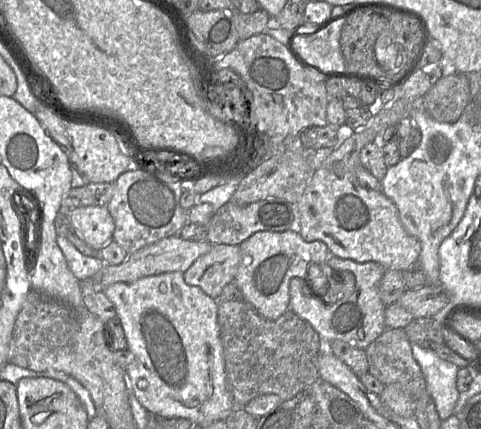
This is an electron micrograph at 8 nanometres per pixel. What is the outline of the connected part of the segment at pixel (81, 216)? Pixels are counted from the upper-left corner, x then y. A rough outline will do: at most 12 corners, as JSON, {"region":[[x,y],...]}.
{"region":[[106,206],[71,209],[77,235],[100,251],[113,240]]}

